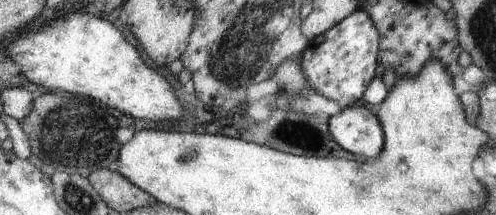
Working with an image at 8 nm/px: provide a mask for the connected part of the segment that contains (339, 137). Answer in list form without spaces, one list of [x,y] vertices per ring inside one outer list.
[[[350,105],[329,117],[329,133],[338,146],[368,162],[379,156],[382,131],[368,108]]]

